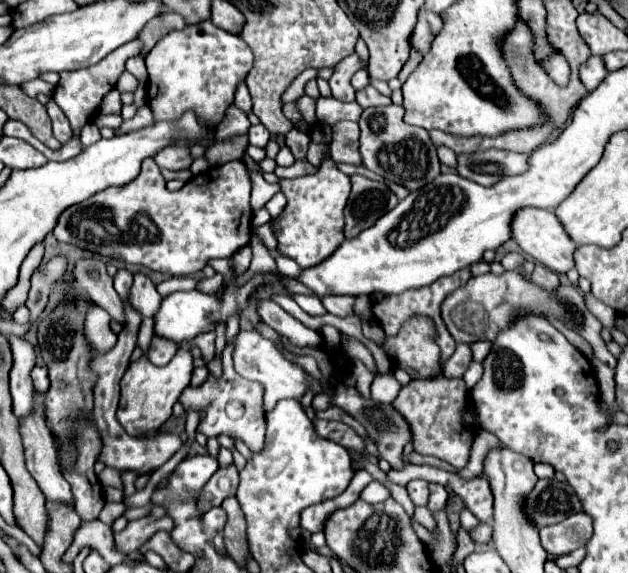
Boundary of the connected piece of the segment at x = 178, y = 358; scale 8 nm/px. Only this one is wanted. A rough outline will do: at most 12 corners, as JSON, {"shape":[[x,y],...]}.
{"shape":[[192,340],[166,366],[130,362],[116,412],[128,434],[160,428],[194,372]]}

